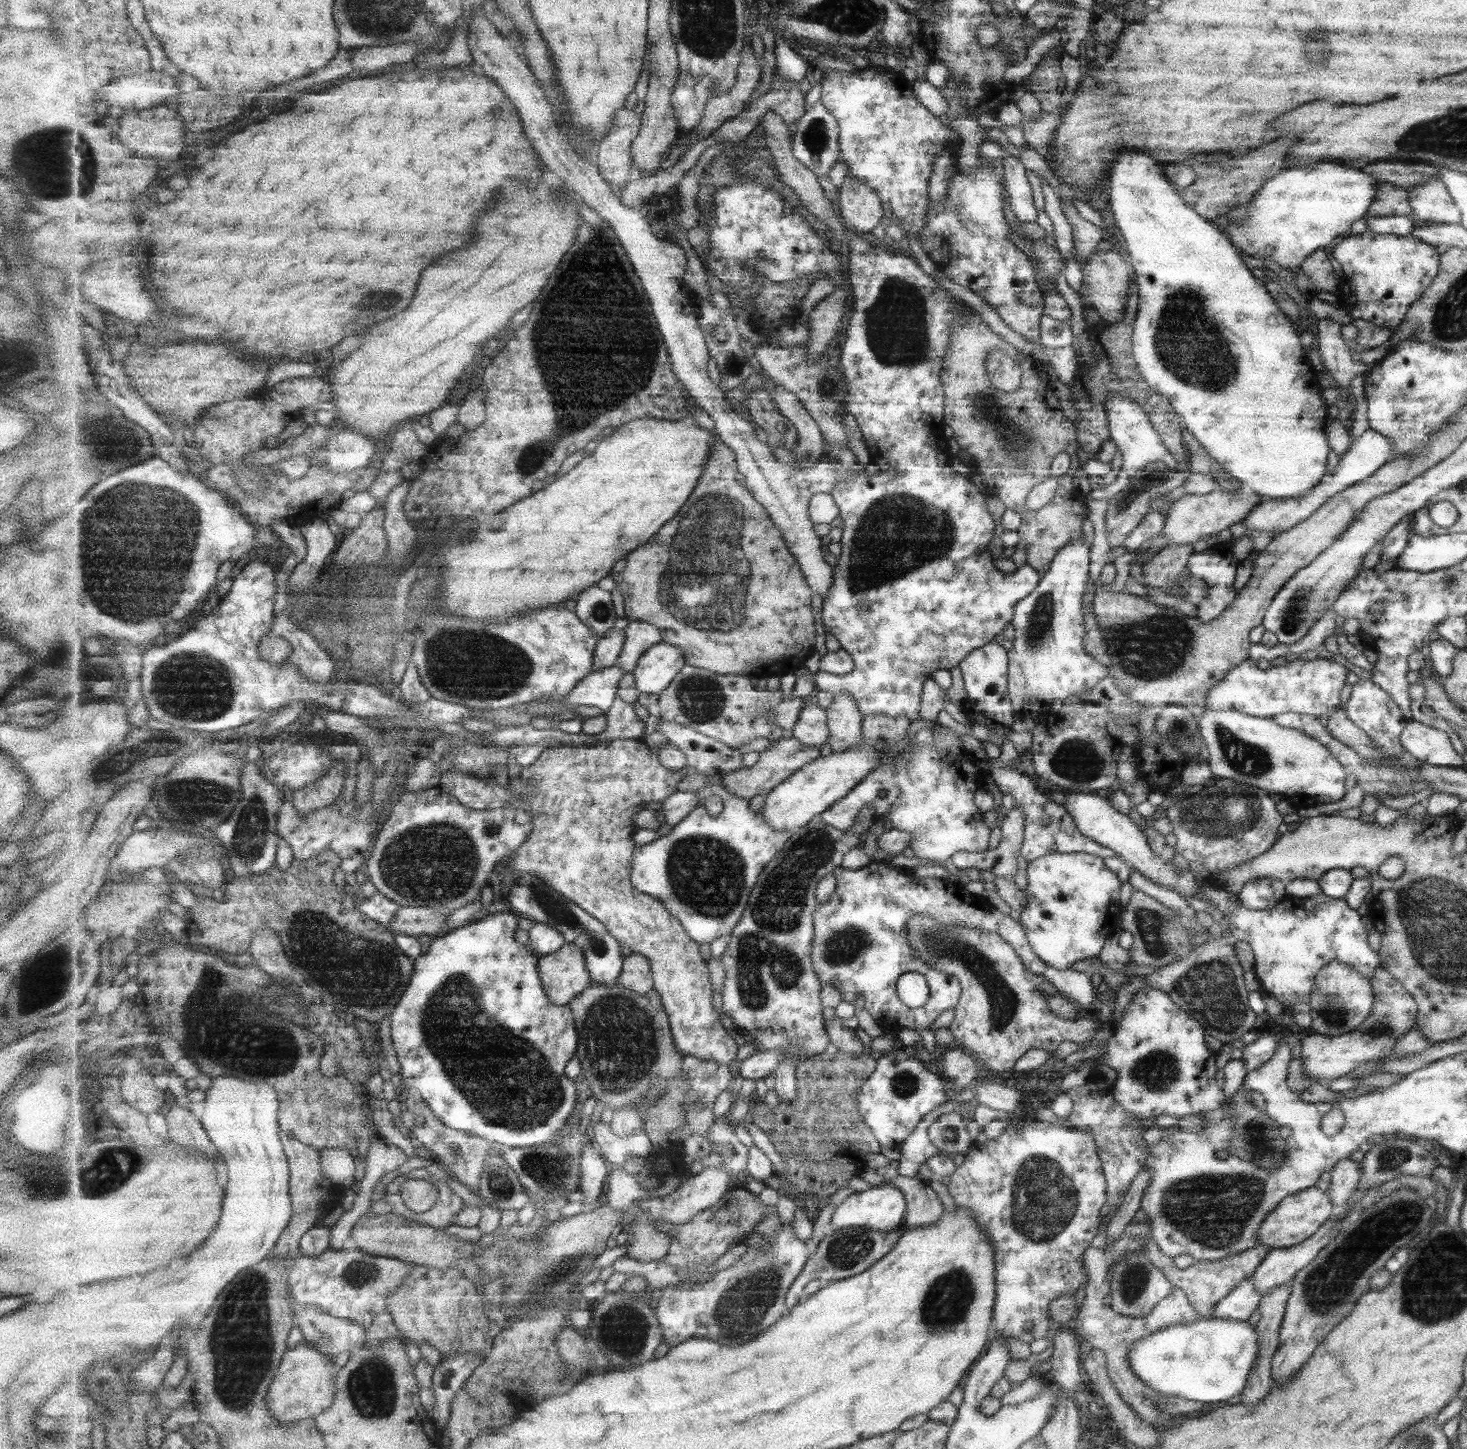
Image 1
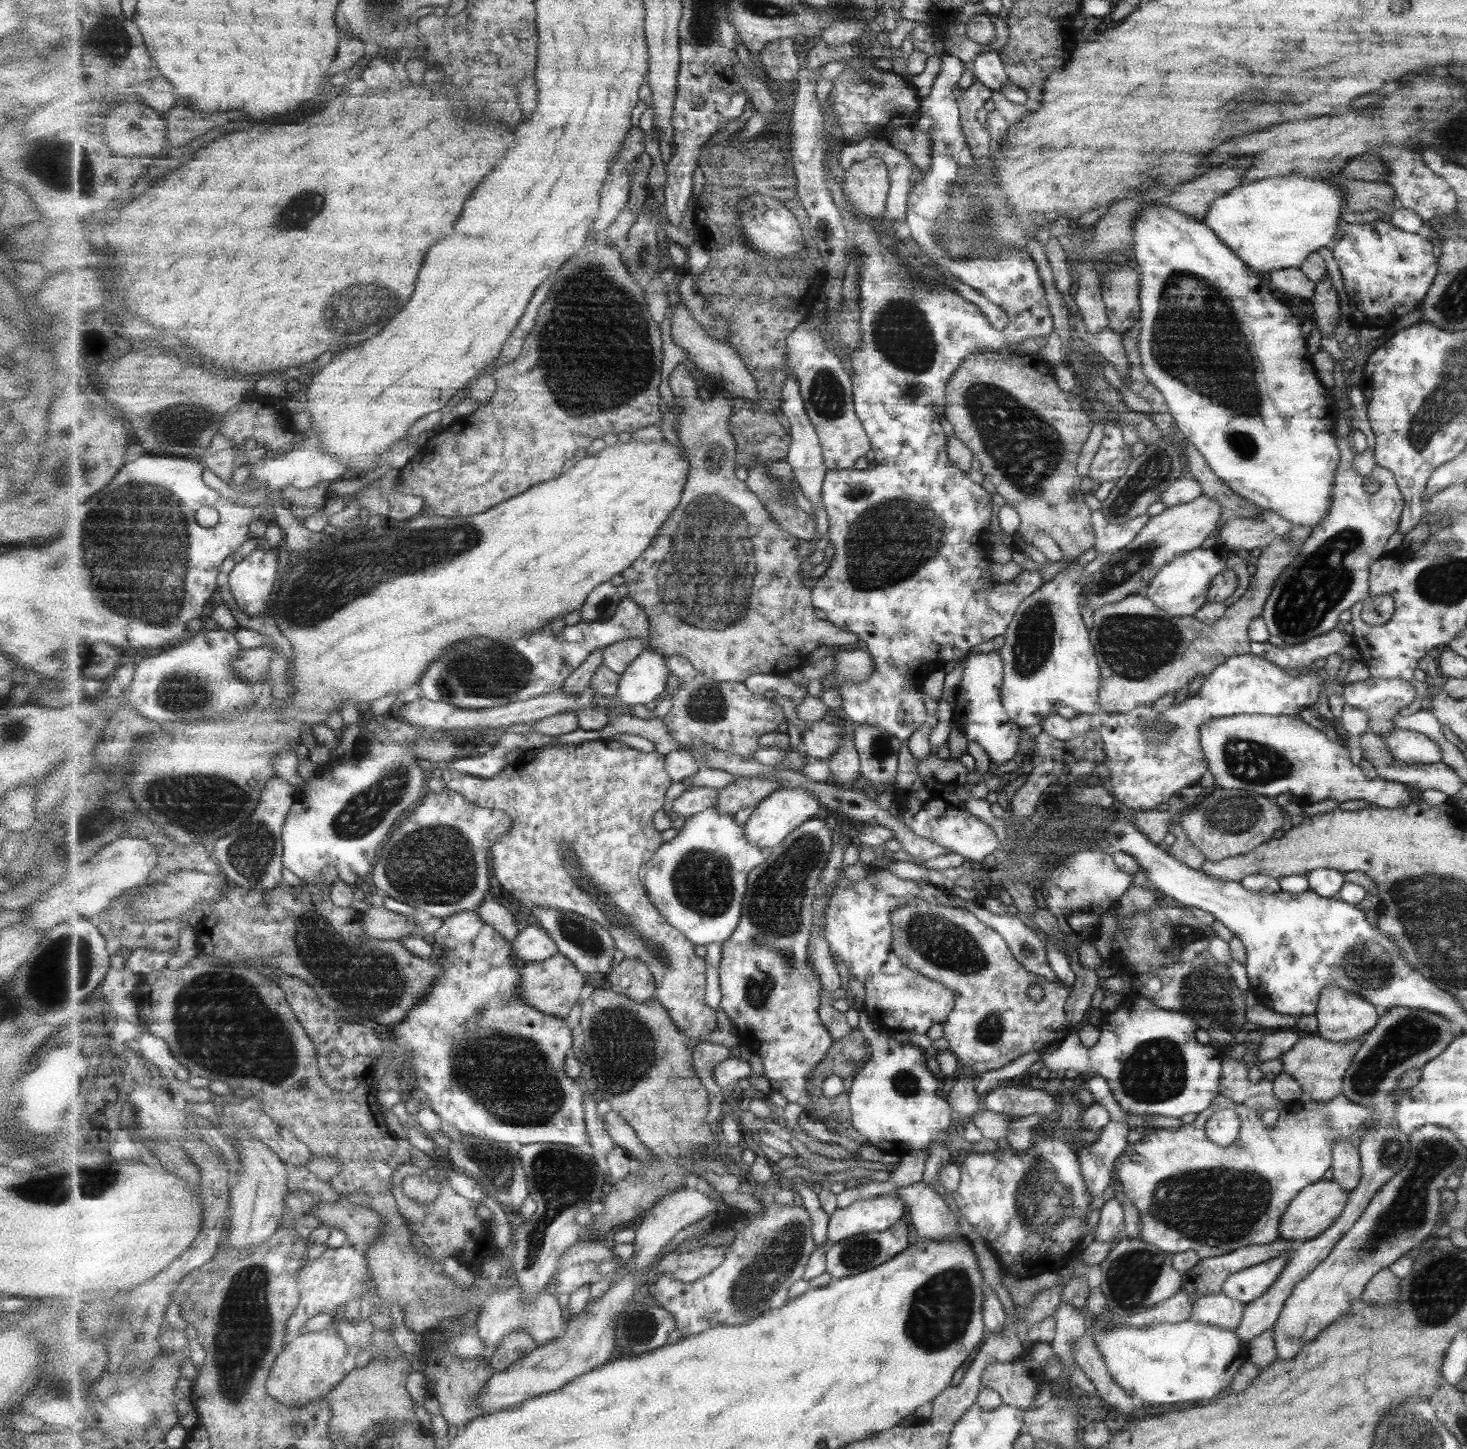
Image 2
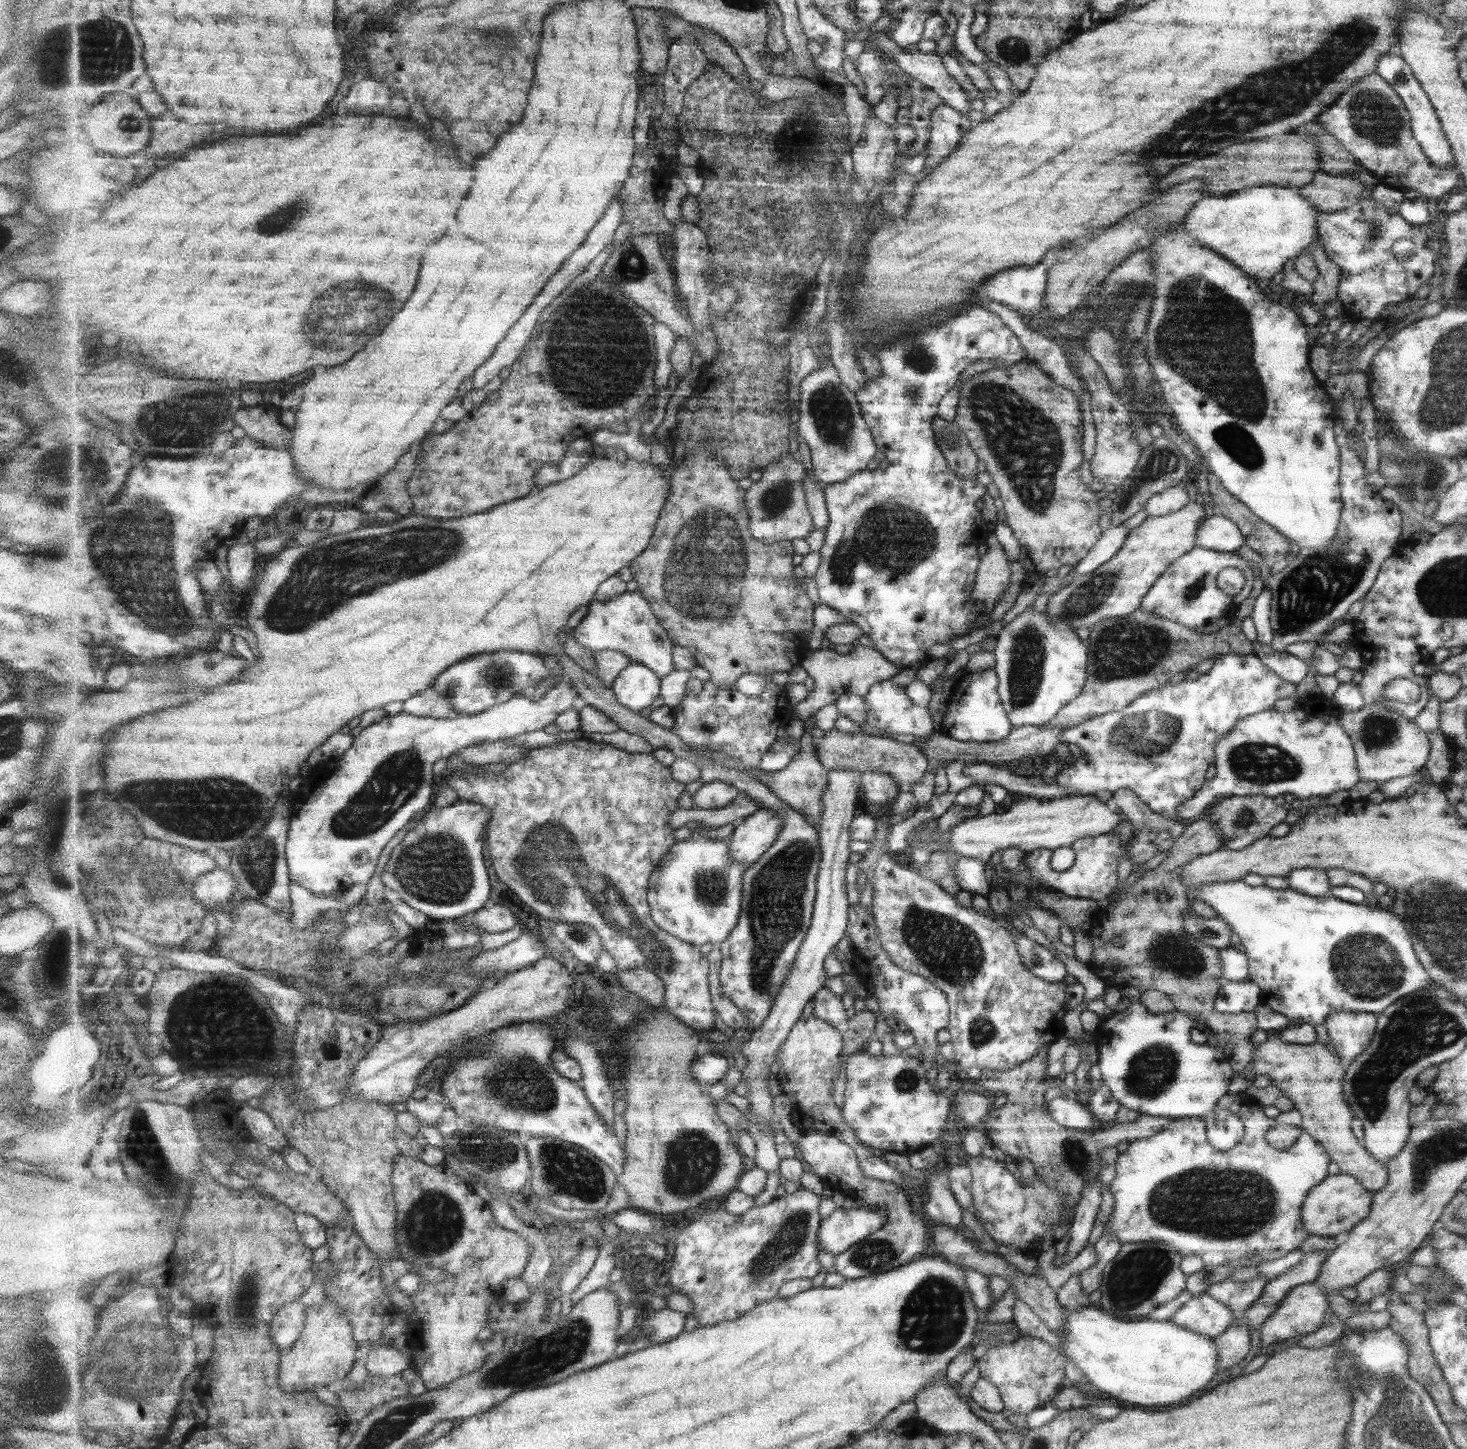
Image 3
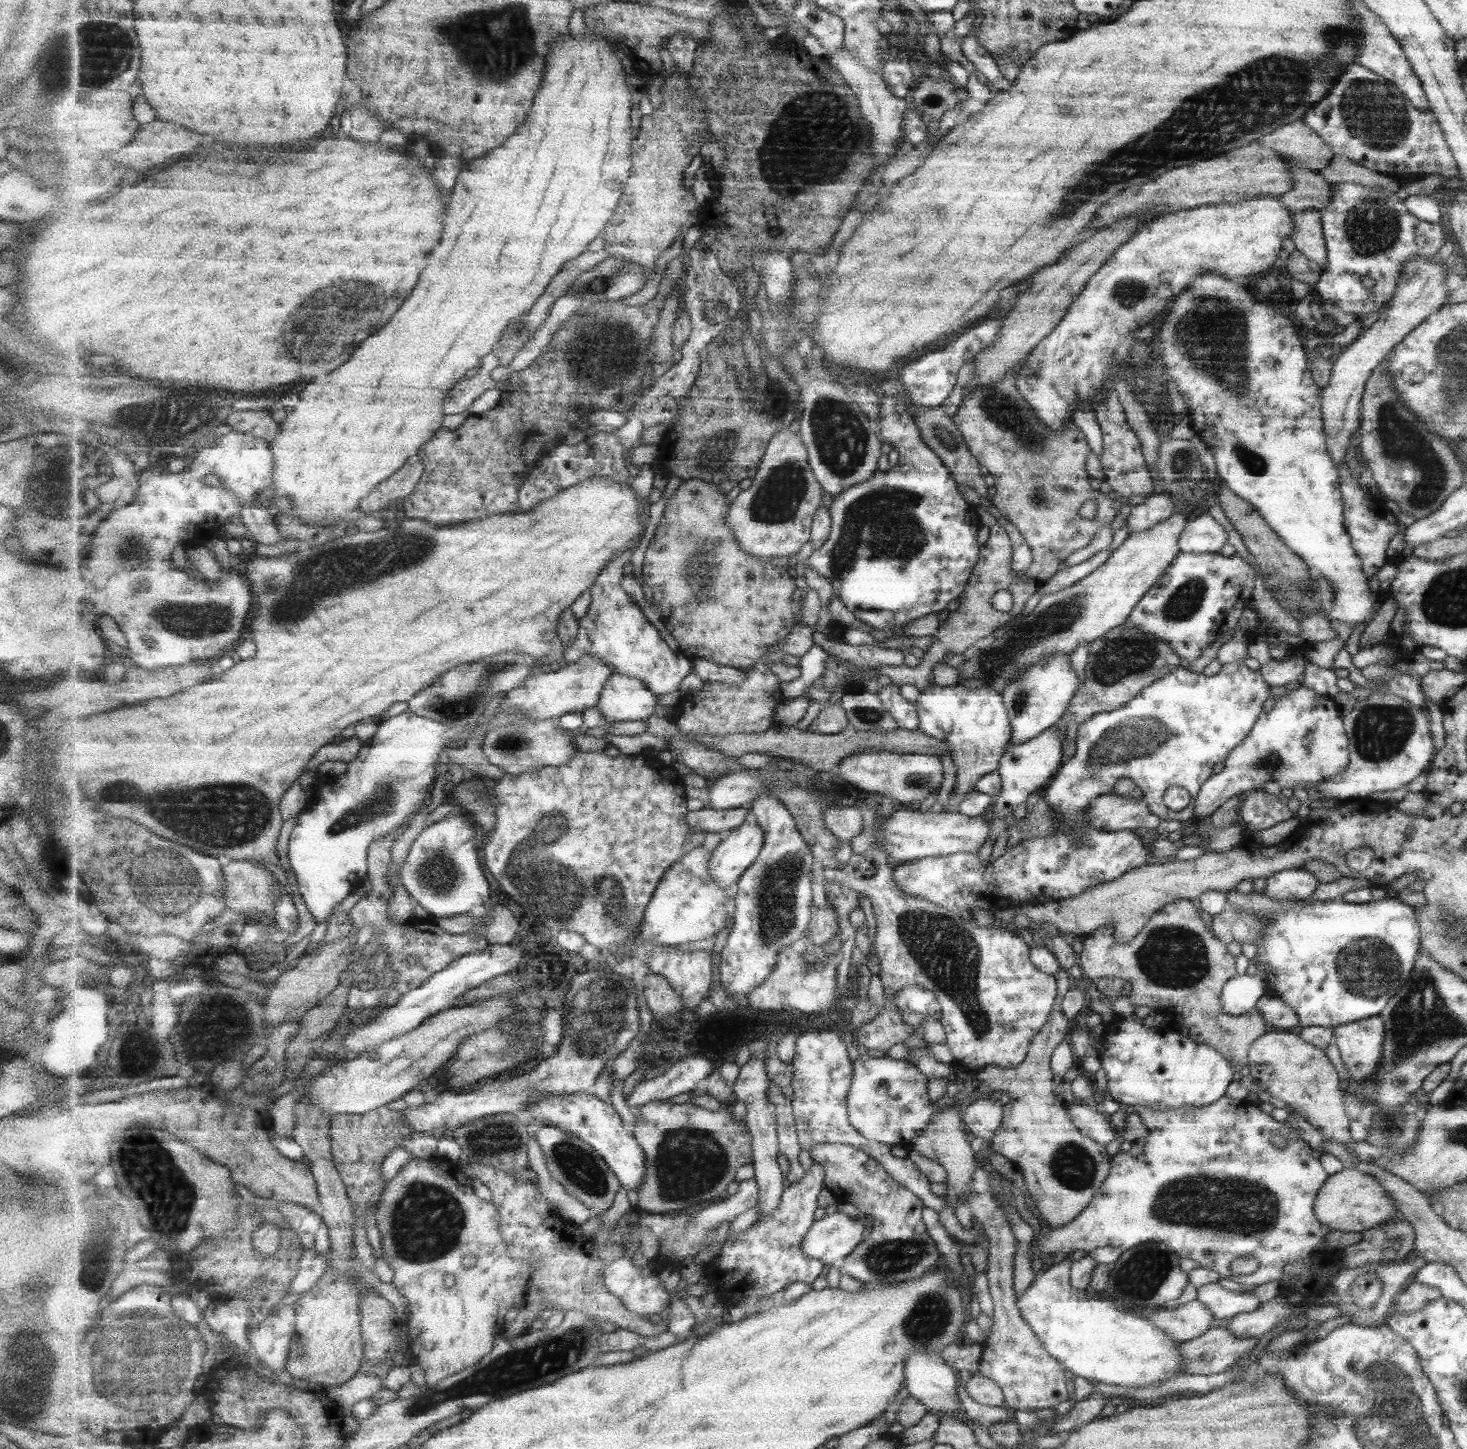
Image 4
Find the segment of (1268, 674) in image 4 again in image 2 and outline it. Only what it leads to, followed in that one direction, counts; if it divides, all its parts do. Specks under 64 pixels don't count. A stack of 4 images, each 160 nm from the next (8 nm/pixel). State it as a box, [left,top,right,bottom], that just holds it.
[1249,626,1351,673]

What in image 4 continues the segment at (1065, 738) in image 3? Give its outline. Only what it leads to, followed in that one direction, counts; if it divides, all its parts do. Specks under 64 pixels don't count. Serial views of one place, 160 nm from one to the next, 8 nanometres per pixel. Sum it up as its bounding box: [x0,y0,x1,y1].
[894,660,1270,914]

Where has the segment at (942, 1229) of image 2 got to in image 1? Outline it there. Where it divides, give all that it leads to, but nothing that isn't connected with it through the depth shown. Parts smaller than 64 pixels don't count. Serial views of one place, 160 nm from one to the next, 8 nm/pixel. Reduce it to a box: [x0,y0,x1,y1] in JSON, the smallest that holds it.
[885,1175,945,1230]

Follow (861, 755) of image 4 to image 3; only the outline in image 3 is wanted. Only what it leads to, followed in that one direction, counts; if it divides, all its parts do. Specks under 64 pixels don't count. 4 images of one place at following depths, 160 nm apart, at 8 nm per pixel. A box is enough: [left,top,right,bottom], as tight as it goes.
[816,729,930,790]

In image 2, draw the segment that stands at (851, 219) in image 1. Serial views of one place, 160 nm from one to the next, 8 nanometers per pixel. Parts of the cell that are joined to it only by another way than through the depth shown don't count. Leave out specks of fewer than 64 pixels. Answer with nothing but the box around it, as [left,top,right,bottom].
[844,156,889,222]

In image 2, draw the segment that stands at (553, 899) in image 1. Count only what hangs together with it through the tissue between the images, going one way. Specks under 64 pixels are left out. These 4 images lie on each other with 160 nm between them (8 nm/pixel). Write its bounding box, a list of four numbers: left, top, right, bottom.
[526,907,616,974]

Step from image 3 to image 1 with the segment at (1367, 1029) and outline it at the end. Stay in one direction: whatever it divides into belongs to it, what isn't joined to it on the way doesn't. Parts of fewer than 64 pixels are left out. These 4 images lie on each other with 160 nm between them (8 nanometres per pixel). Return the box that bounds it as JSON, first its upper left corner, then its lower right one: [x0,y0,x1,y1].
[1307,959,1373,1037]

